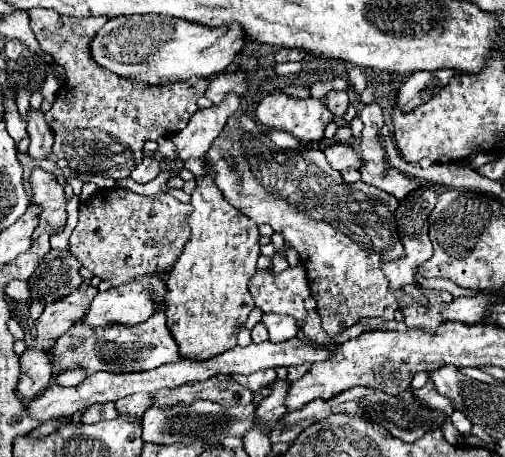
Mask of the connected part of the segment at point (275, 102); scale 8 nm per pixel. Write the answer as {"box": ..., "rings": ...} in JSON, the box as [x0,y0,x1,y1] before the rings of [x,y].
{"box":[256,91,332,143],"rings":[[[274,91],[256,107],[256,119],[270,129],[288,131],[302,143],[314,143],[322,139],[332,113],[324,105],[324,99],[292,99],[282,91]]]}

